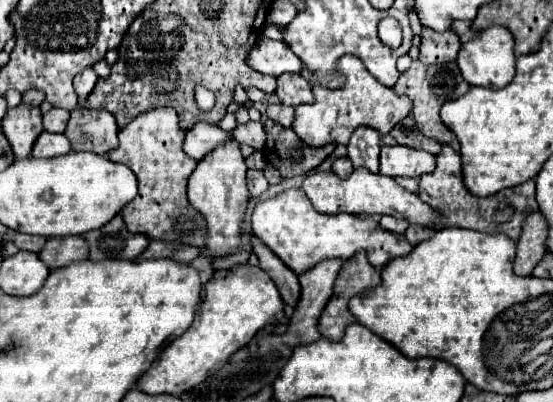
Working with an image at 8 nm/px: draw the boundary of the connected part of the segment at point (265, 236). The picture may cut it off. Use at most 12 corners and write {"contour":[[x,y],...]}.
{"contour":[[299,187],[257,201],[253,235],[295,273],[413,249],[373,219],[315,211]]}

